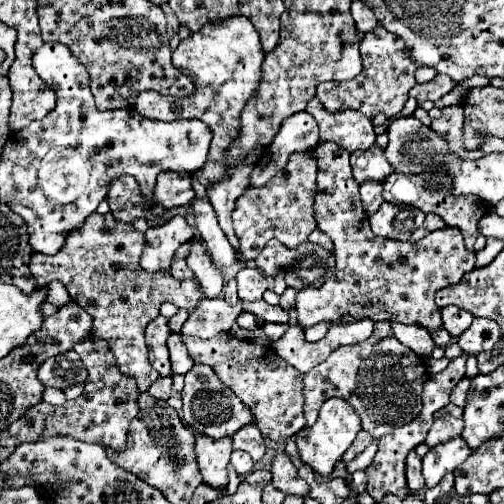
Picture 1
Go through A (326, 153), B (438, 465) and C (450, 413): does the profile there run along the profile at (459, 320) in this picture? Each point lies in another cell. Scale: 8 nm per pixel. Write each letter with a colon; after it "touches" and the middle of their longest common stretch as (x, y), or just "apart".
A: touches (440, 317)
B: apart
C: apart

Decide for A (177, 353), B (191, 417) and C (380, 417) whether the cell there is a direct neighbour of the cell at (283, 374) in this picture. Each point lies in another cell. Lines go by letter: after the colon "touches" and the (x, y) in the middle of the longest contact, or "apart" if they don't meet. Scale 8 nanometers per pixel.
A: touches (187, 349)
B: touches (229, 388)
C: touches (303, 401)

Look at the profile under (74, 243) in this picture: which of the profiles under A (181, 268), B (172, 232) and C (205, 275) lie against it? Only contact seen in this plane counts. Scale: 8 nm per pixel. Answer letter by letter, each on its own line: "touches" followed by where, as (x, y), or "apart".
A: touches (179, 279)
B: touches (139, 260)
C: touches (199, 286)

